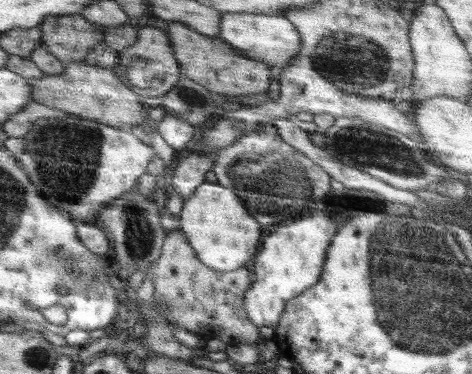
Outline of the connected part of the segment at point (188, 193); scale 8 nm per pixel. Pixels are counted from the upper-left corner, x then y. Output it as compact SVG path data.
M191 152L188 157L176 159L177 163L172 167L171 188L175 190L181 198L189 199L203 181L206 180L206 174L212 170L214 158L209 152L201 154Z

